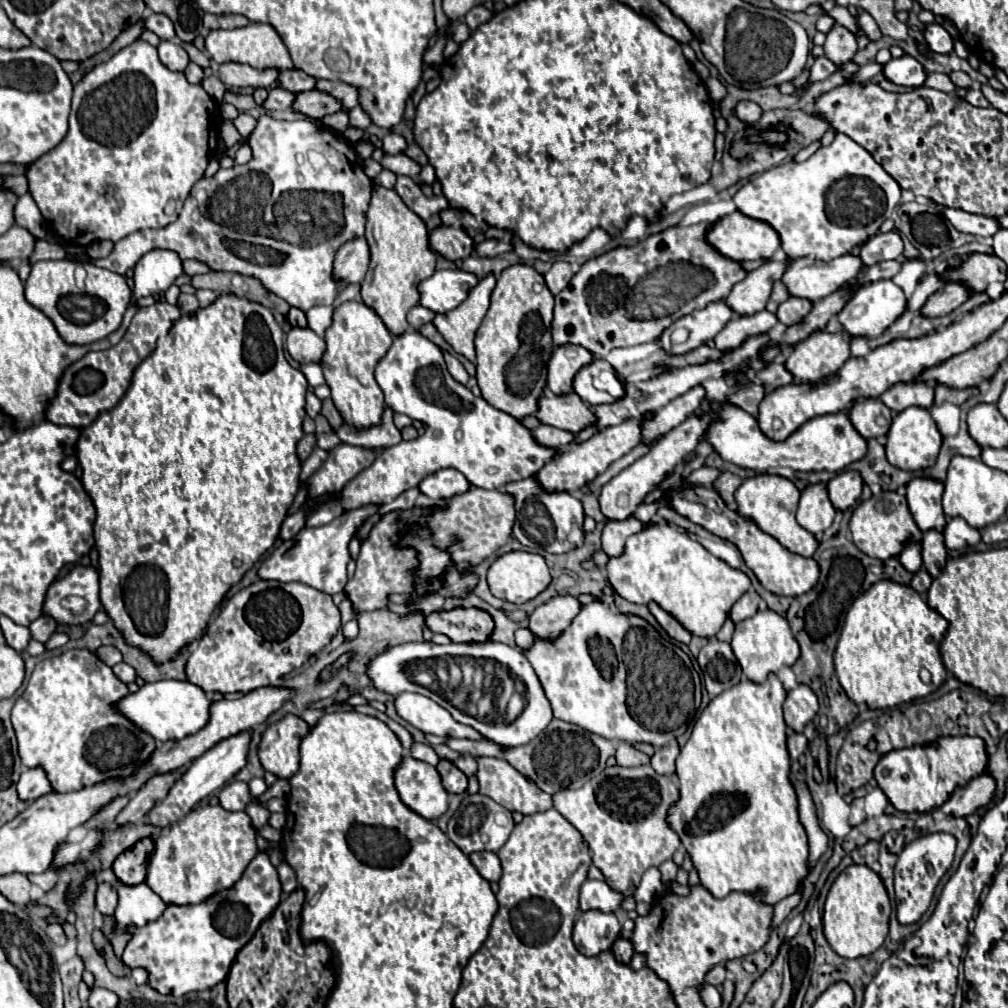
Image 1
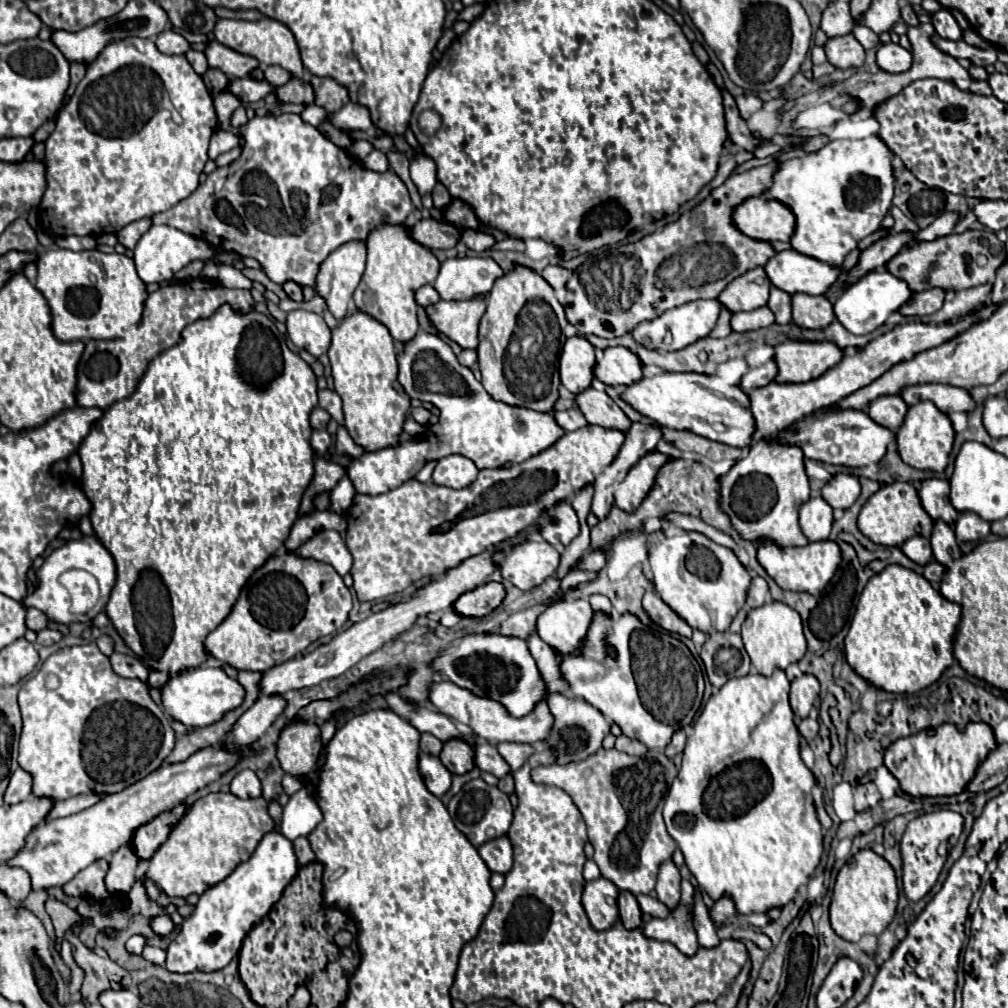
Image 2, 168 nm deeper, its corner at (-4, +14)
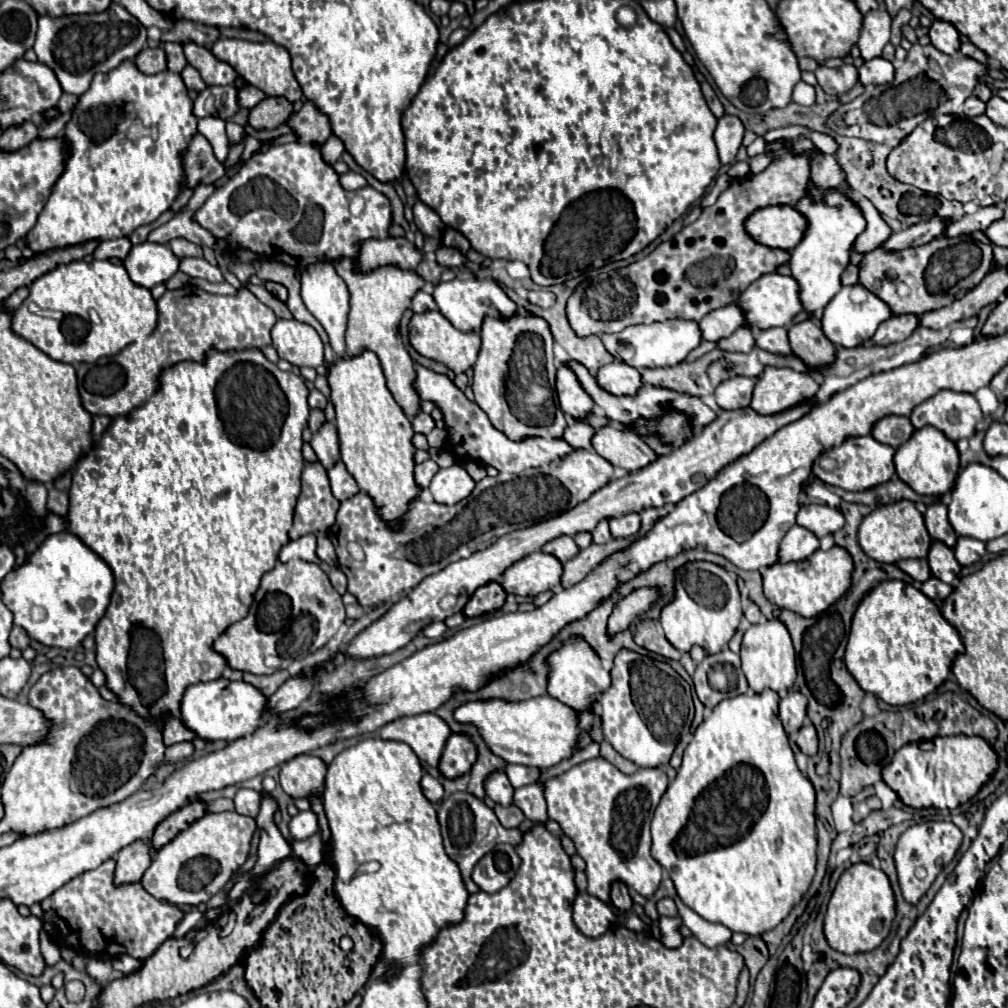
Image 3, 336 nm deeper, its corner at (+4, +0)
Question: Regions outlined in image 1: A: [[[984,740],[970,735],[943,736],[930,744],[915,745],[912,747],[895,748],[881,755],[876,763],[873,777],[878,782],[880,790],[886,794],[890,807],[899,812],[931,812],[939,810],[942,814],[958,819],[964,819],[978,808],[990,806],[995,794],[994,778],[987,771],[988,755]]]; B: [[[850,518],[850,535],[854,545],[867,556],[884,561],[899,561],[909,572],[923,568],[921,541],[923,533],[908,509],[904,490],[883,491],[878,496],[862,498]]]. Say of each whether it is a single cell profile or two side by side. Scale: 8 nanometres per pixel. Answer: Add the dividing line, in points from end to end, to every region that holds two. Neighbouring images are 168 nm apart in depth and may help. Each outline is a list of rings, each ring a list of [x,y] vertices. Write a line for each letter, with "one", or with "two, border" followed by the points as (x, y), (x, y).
A: two, border (985, 773), (958, 786), (935, 808)
B: two, border (920, 541), (910, 541), (899, 552), (896, 559)

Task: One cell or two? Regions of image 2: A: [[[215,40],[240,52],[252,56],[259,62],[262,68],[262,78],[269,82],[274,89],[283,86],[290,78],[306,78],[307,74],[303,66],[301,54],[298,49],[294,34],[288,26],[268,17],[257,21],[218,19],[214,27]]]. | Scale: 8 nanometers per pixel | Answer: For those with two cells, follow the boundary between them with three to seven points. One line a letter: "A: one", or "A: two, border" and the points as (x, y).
A: two, border (264, 67), (270, 64), (281, 65), (292, 76)

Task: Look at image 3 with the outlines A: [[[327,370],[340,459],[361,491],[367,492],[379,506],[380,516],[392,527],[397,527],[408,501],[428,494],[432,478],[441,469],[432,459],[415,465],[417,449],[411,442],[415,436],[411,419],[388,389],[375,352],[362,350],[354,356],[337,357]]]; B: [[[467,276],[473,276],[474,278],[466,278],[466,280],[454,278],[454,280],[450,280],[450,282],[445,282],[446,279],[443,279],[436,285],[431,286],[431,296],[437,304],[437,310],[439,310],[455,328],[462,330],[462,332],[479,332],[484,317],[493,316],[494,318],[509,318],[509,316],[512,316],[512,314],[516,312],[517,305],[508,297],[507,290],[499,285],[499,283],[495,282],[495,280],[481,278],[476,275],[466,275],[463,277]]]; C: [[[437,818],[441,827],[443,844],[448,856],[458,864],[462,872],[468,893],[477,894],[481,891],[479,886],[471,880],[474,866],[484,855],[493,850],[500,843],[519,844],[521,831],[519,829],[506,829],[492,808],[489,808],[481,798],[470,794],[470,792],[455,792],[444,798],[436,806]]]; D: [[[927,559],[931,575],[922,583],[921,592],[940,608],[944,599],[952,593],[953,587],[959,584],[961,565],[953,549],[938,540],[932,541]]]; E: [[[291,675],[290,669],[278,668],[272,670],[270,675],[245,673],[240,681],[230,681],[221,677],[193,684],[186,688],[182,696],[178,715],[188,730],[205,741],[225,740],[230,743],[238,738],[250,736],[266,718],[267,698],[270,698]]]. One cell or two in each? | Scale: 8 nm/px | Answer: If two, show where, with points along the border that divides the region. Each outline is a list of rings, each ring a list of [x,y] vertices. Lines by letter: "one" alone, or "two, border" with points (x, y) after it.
A: two, border (415, 465), (413, 477), (422, 494)
B: one
C: one
D: two, border (930, 575), (942, 580), (953, 586)
E: two, border (240, 679), (253, 684), (267, 697)

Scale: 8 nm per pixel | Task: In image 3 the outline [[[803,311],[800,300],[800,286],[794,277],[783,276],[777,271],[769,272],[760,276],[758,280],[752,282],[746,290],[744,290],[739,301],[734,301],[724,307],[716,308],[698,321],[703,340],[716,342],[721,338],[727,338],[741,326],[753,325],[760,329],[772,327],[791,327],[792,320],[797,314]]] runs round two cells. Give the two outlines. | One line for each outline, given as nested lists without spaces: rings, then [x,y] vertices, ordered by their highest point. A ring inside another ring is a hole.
[[[777,271],[769,272],[760,276],[758,280],[752,282],[742,296],[740,296],[738,304],[744,308],[748,326],[758,326],[760,329],[772,327],[791,327],[792,320],[797,314],[803,311],[800,300],[800,286],[794,277],[783,276]]]
[[[734,301],[724,307],[716,308],[698,321],[703,340],[716,342],[721,338],[727,338],[741,326],[748,326],[744,308],[738,301]]]

